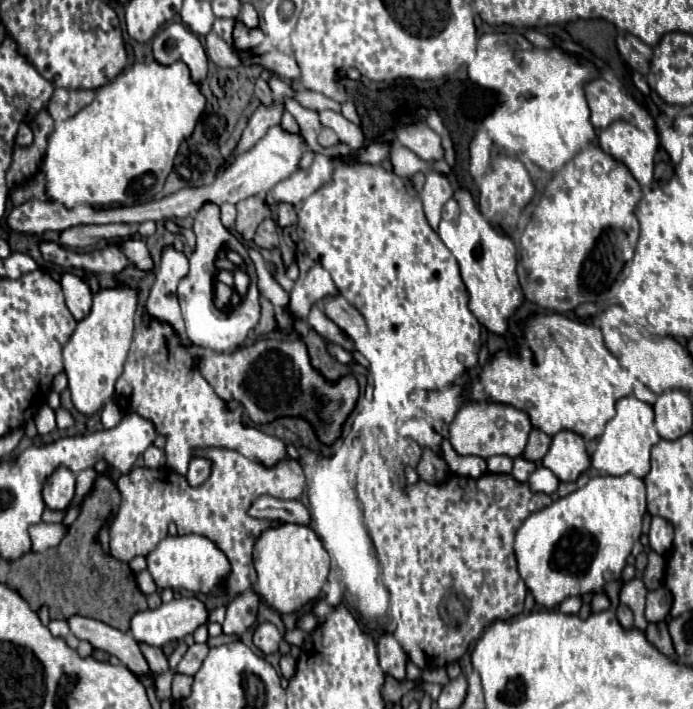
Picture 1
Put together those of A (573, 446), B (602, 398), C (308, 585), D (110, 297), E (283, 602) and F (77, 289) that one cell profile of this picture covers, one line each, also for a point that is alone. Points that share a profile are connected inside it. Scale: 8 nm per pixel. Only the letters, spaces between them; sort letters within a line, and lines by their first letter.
A
B
C E
D
F

